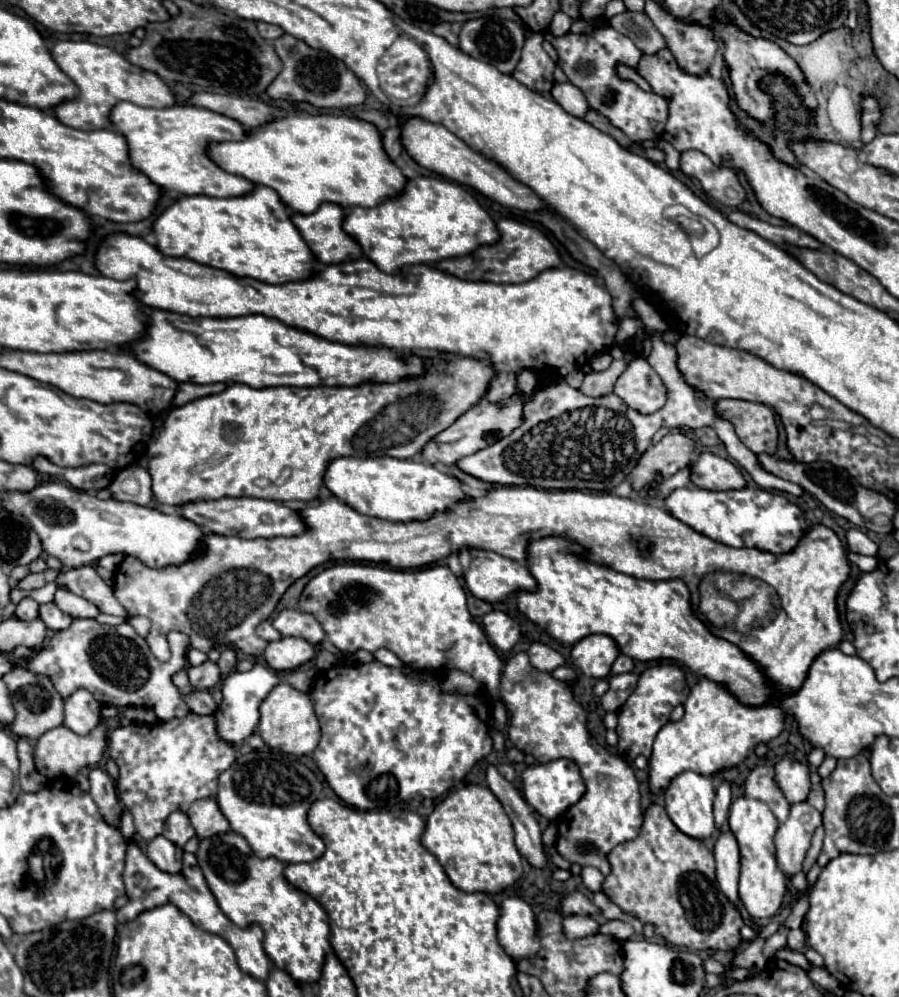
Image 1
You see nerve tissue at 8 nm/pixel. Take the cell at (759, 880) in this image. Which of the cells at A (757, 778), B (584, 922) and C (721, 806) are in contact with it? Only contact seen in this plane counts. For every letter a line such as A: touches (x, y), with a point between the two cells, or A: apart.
A: touches (765, 805)
B: apart
C: touches (728, 813)

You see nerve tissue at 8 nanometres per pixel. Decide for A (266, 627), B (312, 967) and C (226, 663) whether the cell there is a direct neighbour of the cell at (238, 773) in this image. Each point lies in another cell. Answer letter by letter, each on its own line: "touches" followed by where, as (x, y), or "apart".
A: apart
B: touches (253, 851)
C: apart

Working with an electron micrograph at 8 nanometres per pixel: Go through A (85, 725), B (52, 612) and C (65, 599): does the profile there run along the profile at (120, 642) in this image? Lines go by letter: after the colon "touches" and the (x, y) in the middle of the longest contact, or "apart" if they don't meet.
A: touches (89, 693)
B: touches (64, 629)
C: touches (83, 617)

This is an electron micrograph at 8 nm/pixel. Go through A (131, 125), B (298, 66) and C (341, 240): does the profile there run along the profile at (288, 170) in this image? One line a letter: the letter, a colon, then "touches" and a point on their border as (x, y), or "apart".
A: touches (222, 167)
B: touches (326, 110)
C: touches (319, 206)

